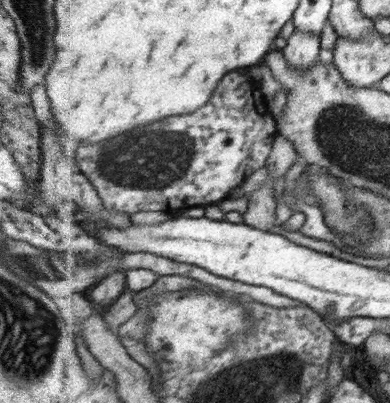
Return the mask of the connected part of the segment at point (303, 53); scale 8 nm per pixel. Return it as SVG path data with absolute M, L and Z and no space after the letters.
M296 31L286 39L282 52L294 69L310 69L320 58L322 39L317 33Z

